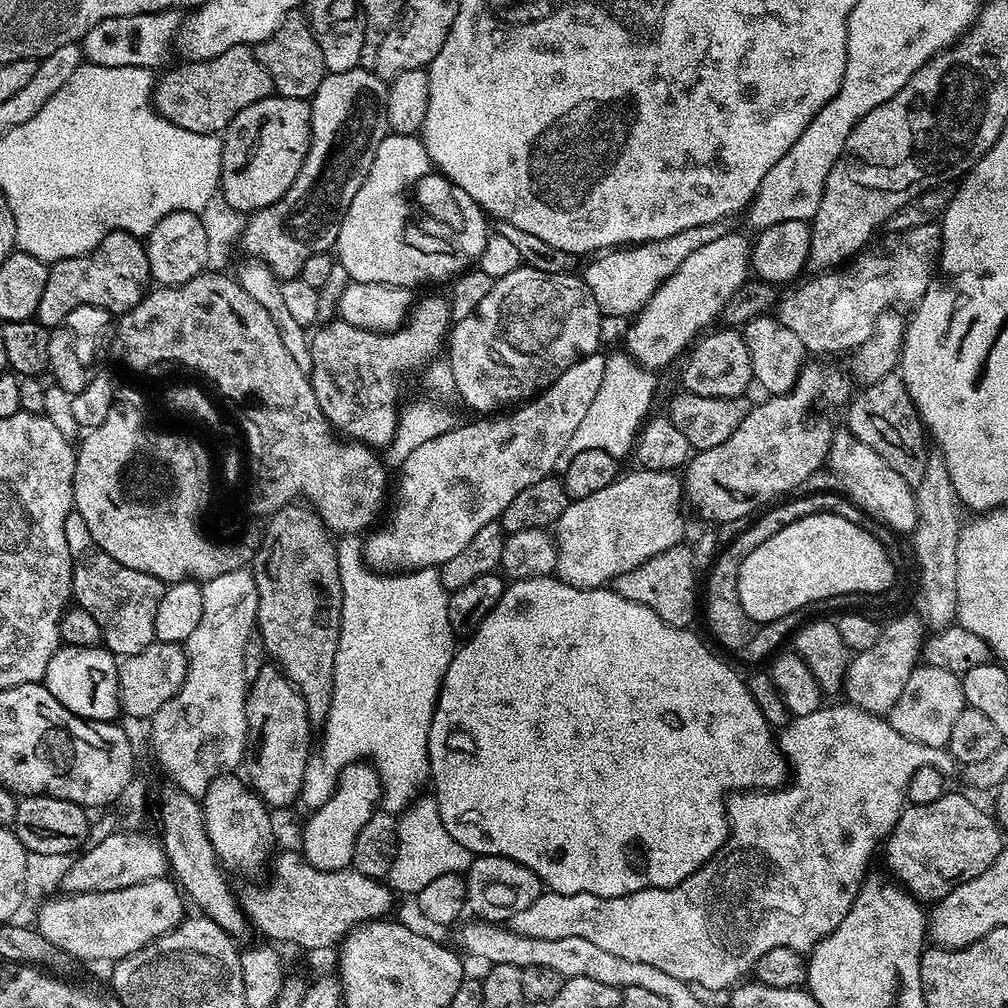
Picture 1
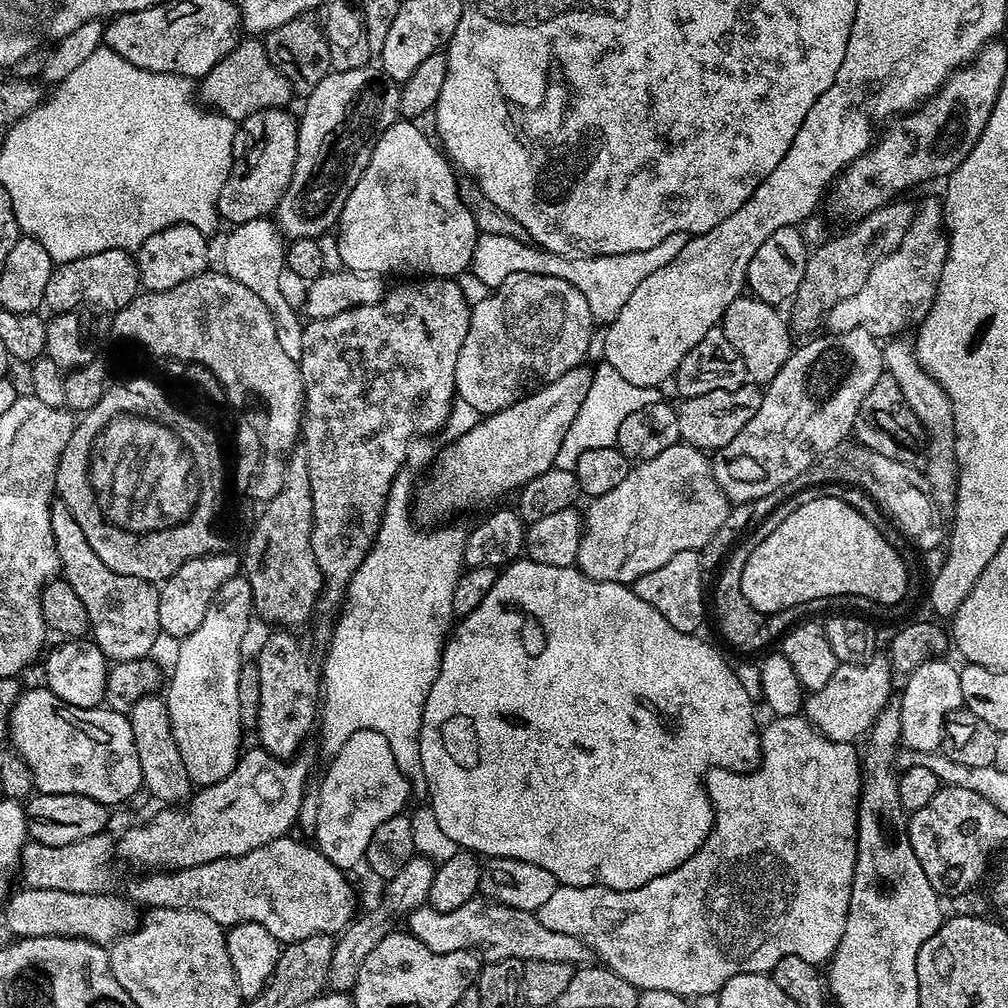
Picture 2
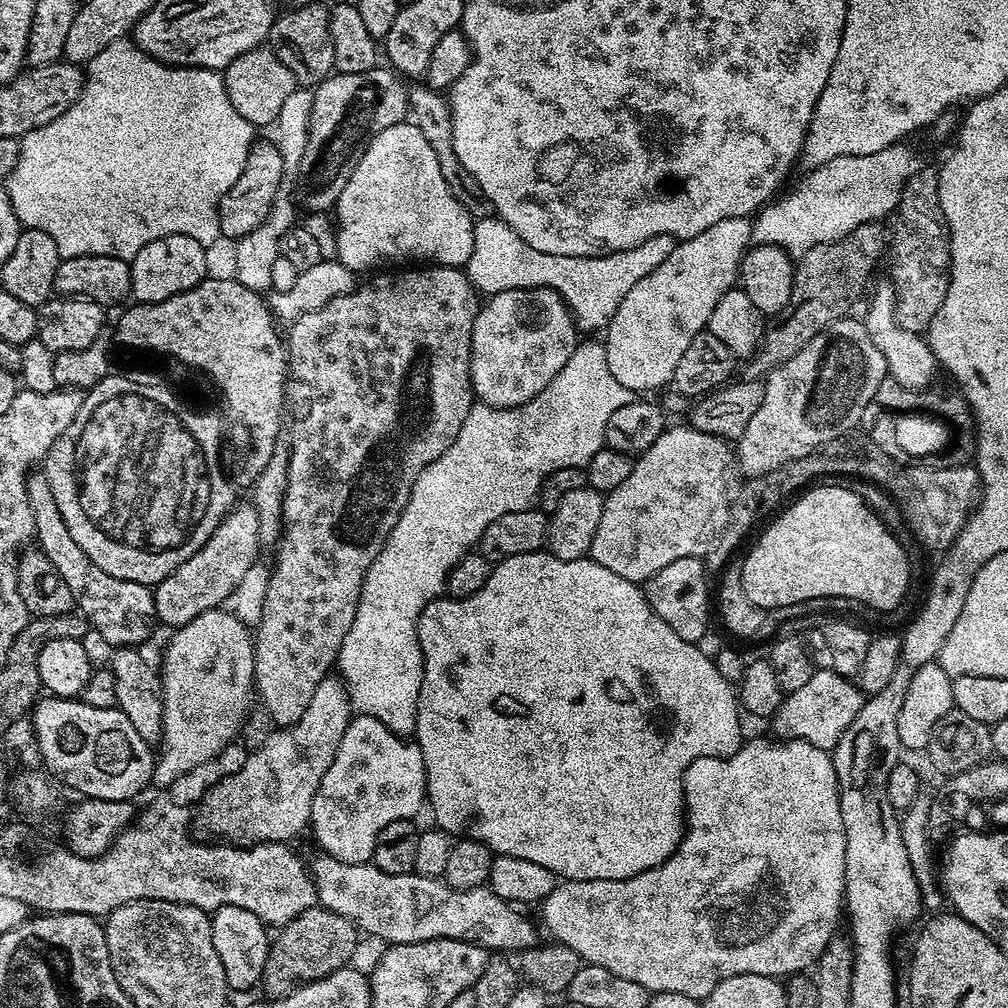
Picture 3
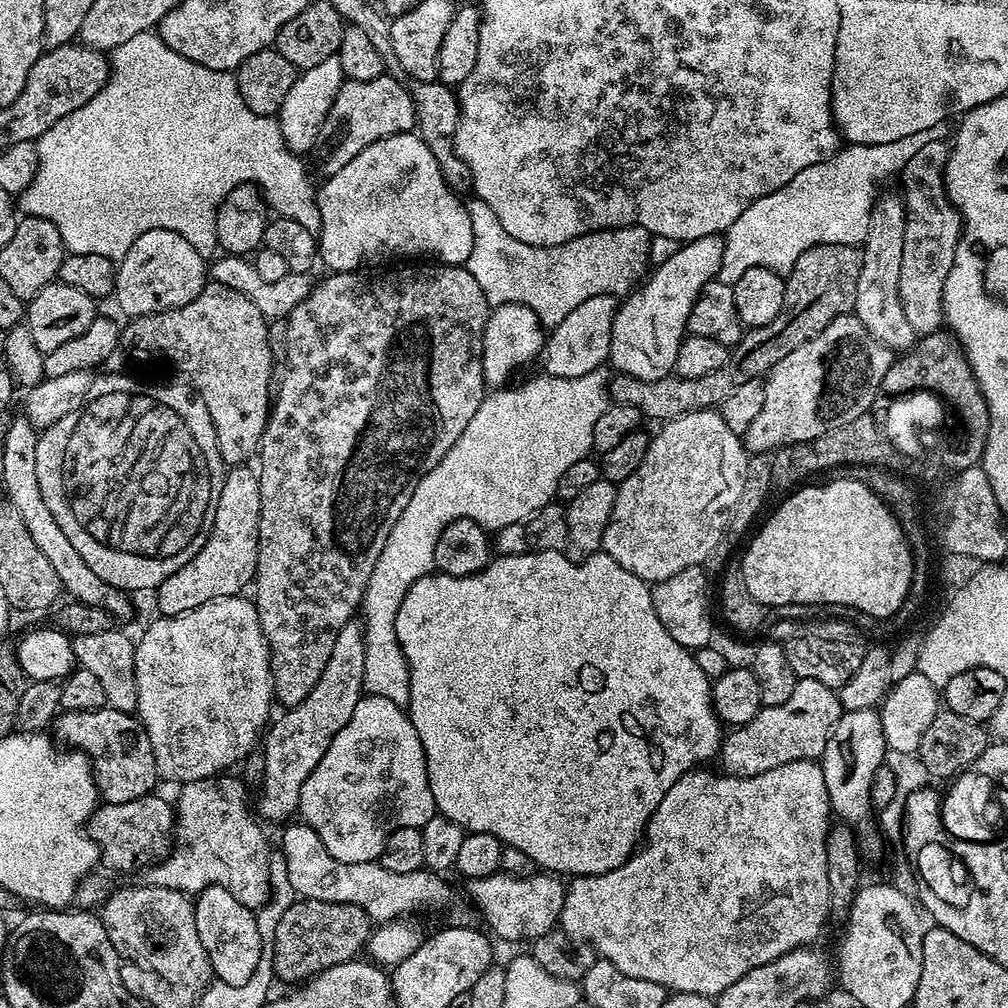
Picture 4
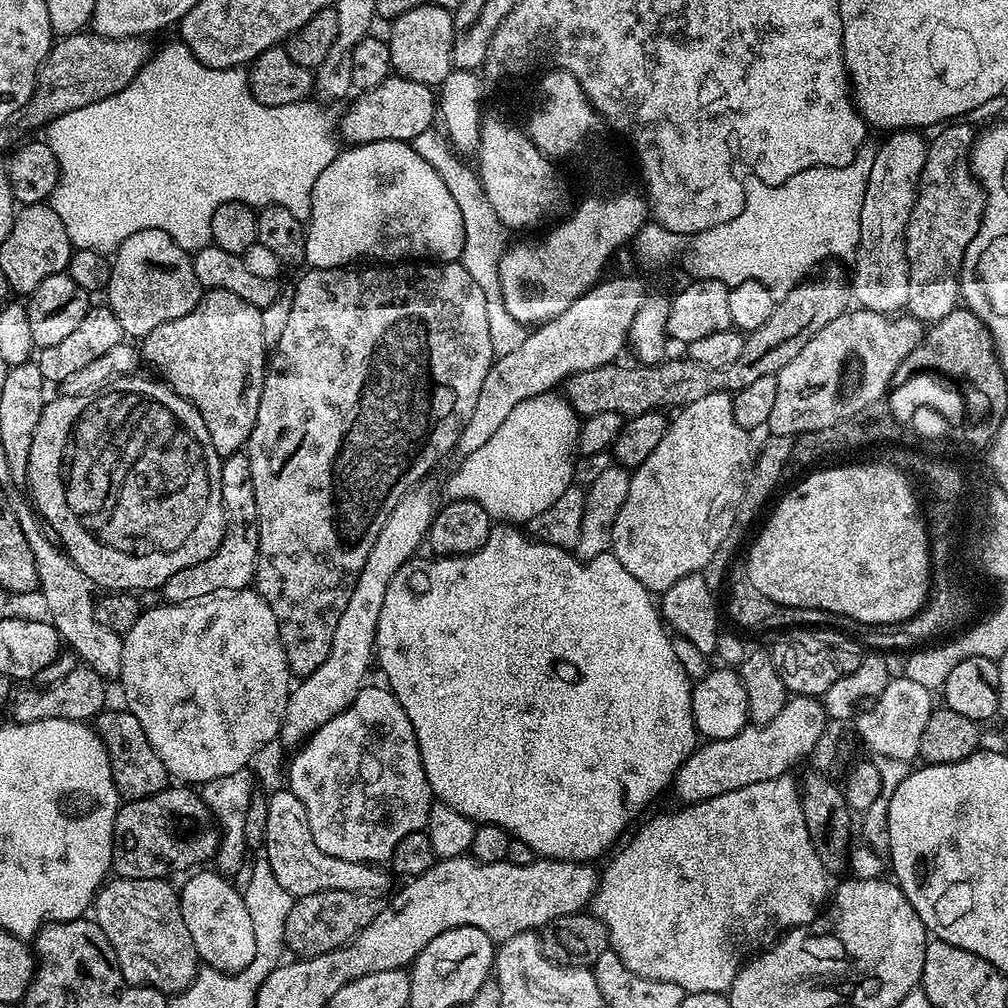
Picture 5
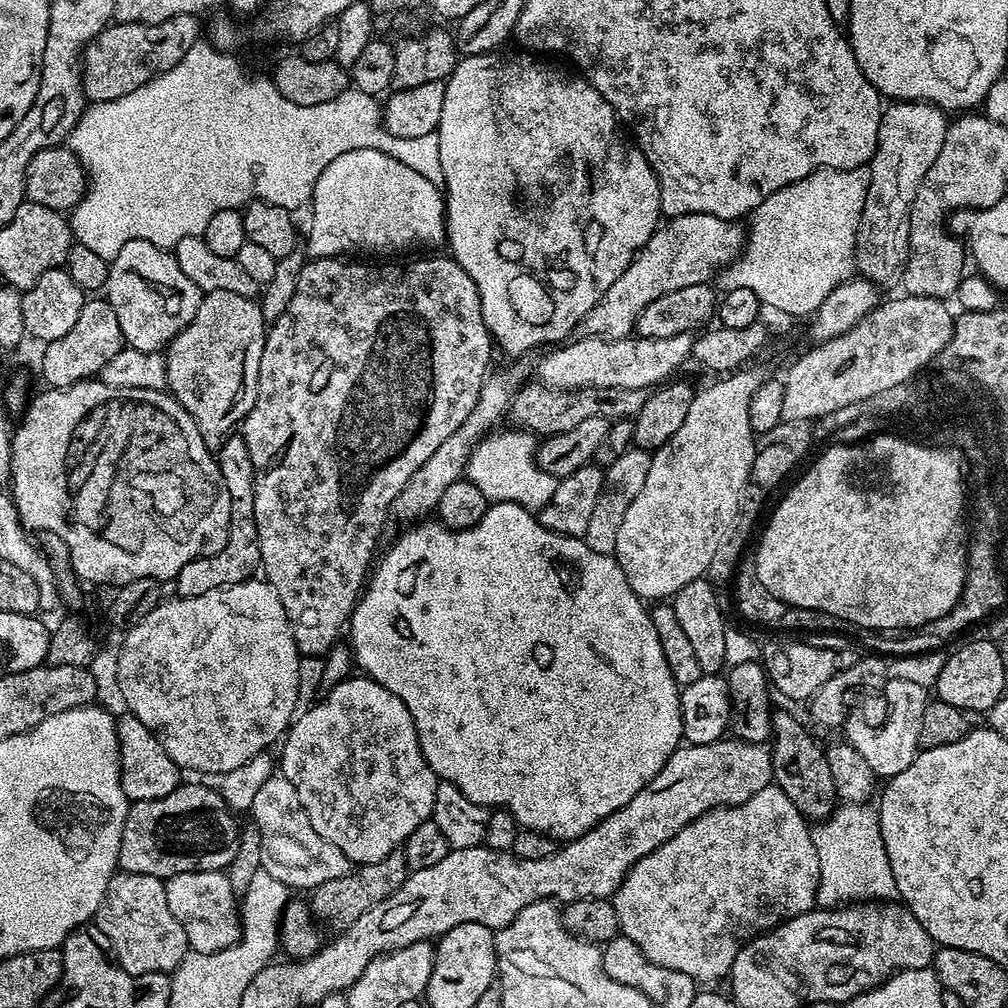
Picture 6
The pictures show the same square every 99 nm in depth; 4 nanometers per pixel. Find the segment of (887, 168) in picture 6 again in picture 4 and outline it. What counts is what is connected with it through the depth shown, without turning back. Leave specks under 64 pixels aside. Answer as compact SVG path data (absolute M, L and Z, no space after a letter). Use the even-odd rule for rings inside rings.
M881 195L872 210L872 225L862 248L864 261L862 274L858 274L858 290L854 315L866 326L866 330L884 348L903 354L917 343L918 337L910 322L906 322L906 310L902 310L900 297L900 271L902 270L902 242L906 222L906 205L899 195Z

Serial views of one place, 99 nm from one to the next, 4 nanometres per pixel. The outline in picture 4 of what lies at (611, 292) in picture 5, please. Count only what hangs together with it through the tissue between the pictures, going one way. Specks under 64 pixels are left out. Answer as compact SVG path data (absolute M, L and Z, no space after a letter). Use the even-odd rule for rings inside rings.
M595 296L566 314L562 323L547 333L542 351L543 371L558 378L576 378L603 369L609 363L611 327L617 307L617 297Z

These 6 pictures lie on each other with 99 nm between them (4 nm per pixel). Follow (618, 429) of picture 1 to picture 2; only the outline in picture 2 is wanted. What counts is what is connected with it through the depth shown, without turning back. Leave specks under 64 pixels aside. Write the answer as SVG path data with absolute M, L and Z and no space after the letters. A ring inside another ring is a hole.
M605 362L598 364L596 373L591 373L588 381L586 398L581 402L578 414L570 422L570 428L562 438L555 467L575 469L578 458L586 450L615 447L618 426L622 426L622 418L626 418L626 414L634 414L634 410L642 410L642 406L659 404L663 401L664 396L659 387L632 385L611 364Z

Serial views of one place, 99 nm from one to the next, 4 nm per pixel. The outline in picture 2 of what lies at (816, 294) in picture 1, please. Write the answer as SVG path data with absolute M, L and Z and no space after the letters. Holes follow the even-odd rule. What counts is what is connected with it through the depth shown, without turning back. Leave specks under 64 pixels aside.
M932 196L924 205L919 205L901 245L875 262L866 278L866 286L828 311L827 327L834 332L865 328L874 337L892 338L903 328L919 325L936 297L942 266L948 257L948 238L941 197Z

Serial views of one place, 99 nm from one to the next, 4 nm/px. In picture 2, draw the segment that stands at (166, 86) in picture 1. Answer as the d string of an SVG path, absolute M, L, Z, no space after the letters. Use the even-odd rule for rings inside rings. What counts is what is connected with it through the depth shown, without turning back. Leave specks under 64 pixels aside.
M260 38L241 39L234 50L230 50L230 54L226 54L226 58L218 61L199 81L198 96L209 109L237 122L243 122L255 112L267 112L270 108L287 109L288 103L294 99L292 84L282 70L270 62L268 51Z

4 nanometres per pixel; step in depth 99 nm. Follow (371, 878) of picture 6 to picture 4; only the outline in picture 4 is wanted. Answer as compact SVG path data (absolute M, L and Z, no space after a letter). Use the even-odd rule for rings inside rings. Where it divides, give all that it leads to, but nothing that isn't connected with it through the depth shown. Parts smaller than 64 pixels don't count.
M297 899L285 910L282 918L278 918L278 926L270 942L274 954L272 970L275 979L292 984L288 986L296 986L311 980L319 972L325 972L330 966L357 959L367 945L373 928L374 922L366 910L362 910L362 906Z

